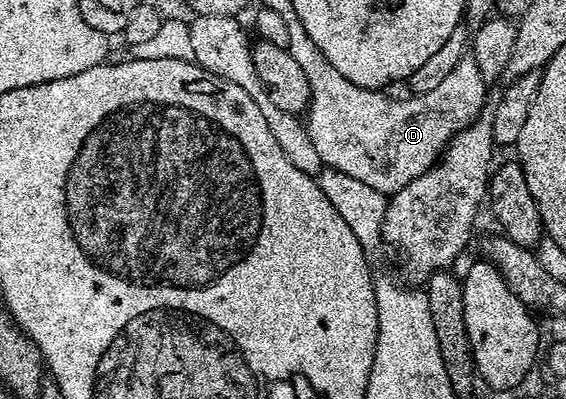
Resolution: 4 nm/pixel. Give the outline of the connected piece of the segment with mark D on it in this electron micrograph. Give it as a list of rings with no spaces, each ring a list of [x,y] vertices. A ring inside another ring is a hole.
[[[302,25],[290,29],[288,50],[294,55],[298,67],[310,79],[310,103],[306,110],[306,128],[310,143],[320,156],[321,166],[342,171],[361,183],[374,187],[374,191],[391,195],[402,191],[406,183],[427,173],[440,160],[456,134],[461,133],[484,110],[486,82],[478,63],[466,55],[446,75],[446,80],[434,91],[407,95],[401,101],[387,97],[387,92],[358,87],[322,55],[310,39],[300,33]]]

